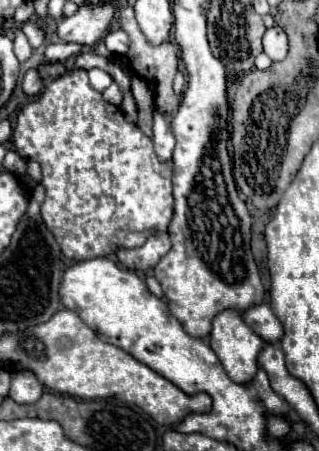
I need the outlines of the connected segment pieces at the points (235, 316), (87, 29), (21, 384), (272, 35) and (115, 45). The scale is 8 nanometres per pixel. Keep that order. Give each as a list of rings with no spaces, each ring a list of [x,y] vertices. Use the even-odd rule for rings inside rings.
[[[224,310],[222,314],[218,314],[212,322],[212,334],[210,334],[210,346],[216,352],[216,356],[220,358],[226,374],[230,376],[230,380],[234,380],[236,384],[250,384],[256,376],[258,370],[258,354],[264,348],[264,340],[258,338],[242,320],[242,316],[234,310]]]
[[[108,2],[80,6],[80,10],[72,18],[60,20],[56,34],[62,42],[76,42],[76,44],[92,46],[108,30],[112,14],[114,14],[114,8]]]
[[[20,370],[12,374],[10,382],[10,398],[18,404],[32,404],[42,396],[42,384],[30,370]]]
[[[272,26],[266,30],[262,38],[262,46],[264,46],[264,54],[268,54],[272,62],[280,62],[288,54],[288,38],[278,26]]]
[[[112,30],[104,38],[104,44],[106,44],[108,52],[112,52],[112,54],[126,54],[126,50],[130,46],[130,38],[124,30]]]

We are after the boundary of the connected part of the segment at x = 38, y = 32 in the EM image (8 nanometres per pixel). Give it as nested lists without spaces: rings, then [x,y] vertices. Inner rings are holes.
[[[30,20],[30,22],[22,24],[22,30],[28,36],[32,48],[38,48],[38,46],[42,46],[46,42],[46,30],[44,30],[44,26],[40,26],[40,24],[36,24],[36,22]]]

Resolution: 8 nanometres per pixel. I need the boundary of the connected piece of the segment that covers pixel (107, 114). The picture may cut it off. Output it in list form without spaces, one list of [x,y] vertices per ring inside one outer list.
[[[72,70],[60,76],[46,90],[26,104],[14,128],[16,152],[24,160],[34,160],[42,166],[42,186],[46,198],[42,202],[42,218],[54,234],[62,254],[72,260],[90,260],[108,256],[116,248],[126,248],[130,232],[158,230],[166,232],[174,214],[172,196],[172,162],[158,162],[152,138],[140,132],[136,124],[126,122],[122,110],[102,98],[88,82],[86,70]]]

